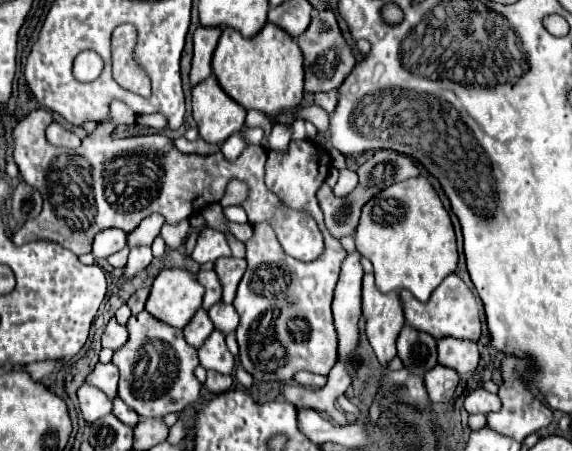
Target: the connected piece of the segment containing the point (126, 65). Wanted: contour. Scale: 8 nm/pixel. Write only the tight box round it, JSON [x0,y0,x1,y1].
[113,25,151,93]

